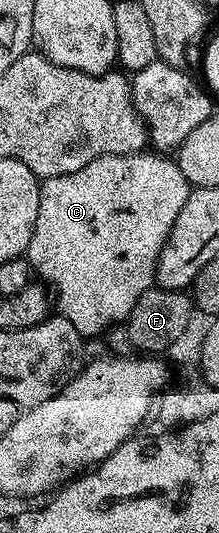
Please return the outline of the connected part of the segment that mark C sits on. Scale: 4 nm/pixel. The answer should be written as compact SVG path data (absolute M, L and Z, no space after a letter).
M147 152L98 157L93 163L85 163L81 171L48 177L39 186L37 223L25 260L54 290L53 297L61 316L69 319L85 339L105 332L118 321L119 324L126 322L137 299L155 285L155 264L161 247L192 191L178 164L167 158L170 156Z

